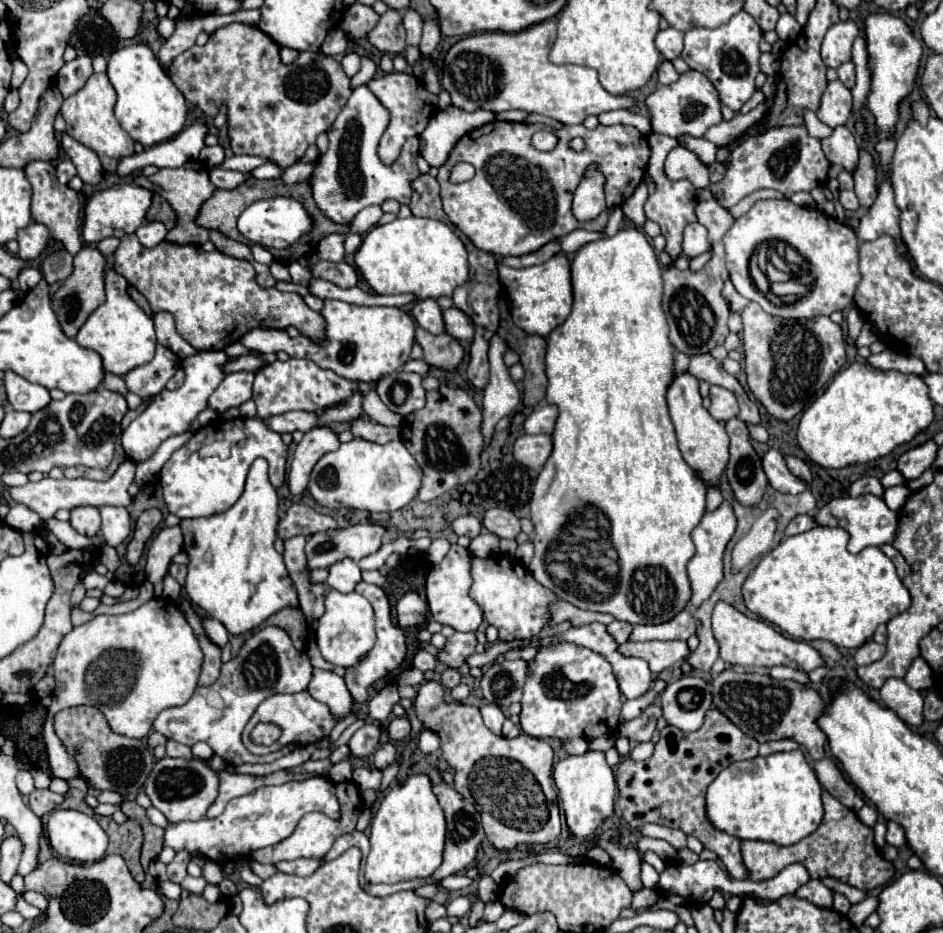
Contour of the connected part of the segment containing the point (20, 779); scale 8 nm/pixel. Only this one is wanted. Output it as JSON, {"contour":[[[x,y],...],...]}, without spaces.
{"contour":[[[19,771],[17,773],[17,789],[21,793],[31,793],[35,787],[33,787],[33,777],[29,771]]]}

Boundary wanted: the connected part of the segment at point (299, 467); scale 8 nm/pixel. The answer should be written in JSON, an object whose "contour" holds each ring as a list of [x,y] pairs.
{"contour":[[[315,427],[307,431],[303,441],[295,447],[289,471],[289,489],[291,493],[303,493],[309,481],[313,465],[329,451],[339,449],[339,435],[331,427]]]}

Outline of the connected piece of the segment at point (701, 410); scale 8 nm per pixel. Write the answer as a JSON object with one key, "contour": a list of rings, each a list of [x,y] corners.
{"contour":[[[675,373],[667,389],[667,403],[669,403],[669,413],[677,431],[683,459],[687,461],[689,467],[695,469],[697,477],[707,487],[719,487],[721,475],[729,459],[729,437],[725,433],[725,427],[719,421],[715,421],[709,415],[709,411],[703,407],[701,395],[699,395],[699,381],[689,373]]]}

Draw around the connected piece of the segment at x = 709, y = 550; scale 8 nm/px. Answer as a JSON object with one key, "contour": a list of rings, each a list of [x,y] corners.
{"contour":[[[723,501],[723,505],[713,513],[705,513],[701,523],[693,529],[693,543],[697,551],[687,565],[687,573],[691,581],[691,601],[689,601],[691,607],[699,607],[705,599],[709,599],[715,587],[723,581],[723,553],[733,533],[735,533],[735,515],[729,501]]]}

